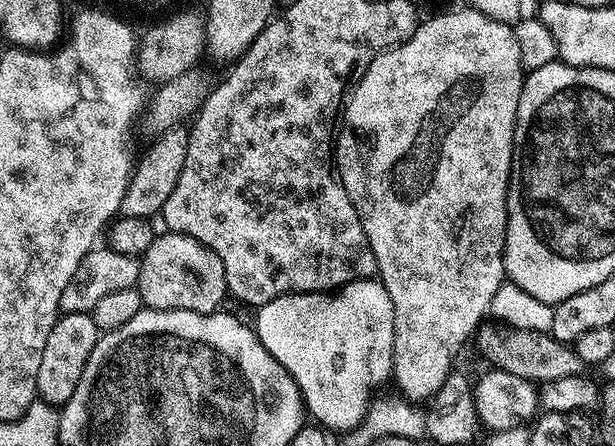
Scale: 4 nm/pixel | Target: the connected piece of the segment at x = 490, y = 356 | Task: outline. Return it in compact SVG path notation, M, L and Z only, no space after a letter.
M499 321L481 323L476 328L475 343L481 357L495 370L514 373L514 377L530 379L537 385L579 375L586 367L578 357L575 346L558 341L551 333L512 327L509 323Z

